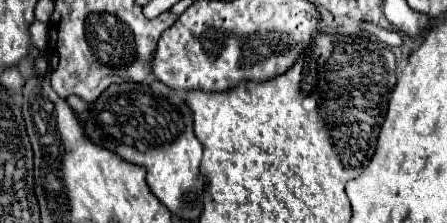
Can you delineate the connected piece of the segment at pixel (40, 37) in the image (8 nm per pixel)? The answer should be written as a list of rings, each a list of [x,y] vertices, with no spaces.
[[[34,20],[34,24],[30,26],[30,38],[32,38],[32,44],[36,48],[46,48],[46,42],[48,42],[48,26],[46,24],[40,24],[38,20]]]

